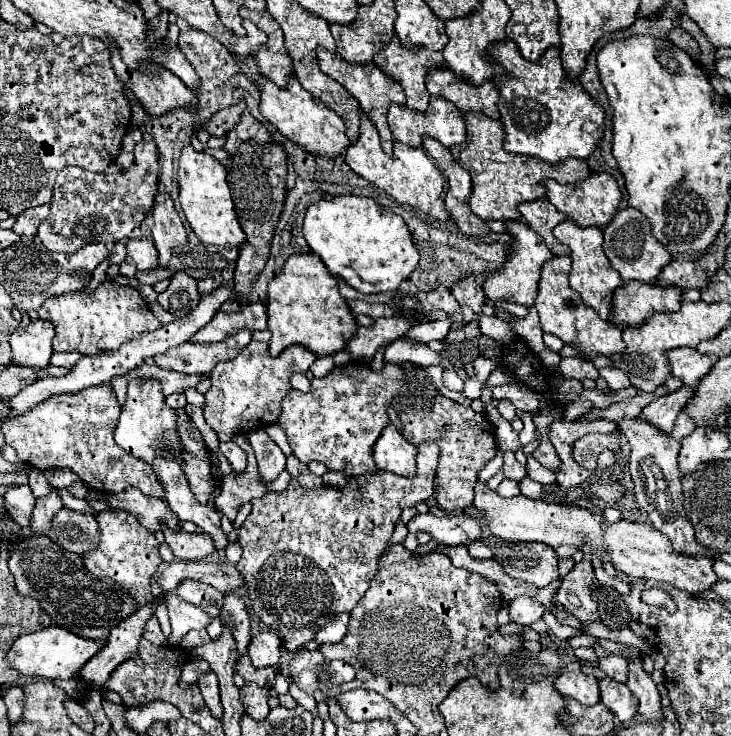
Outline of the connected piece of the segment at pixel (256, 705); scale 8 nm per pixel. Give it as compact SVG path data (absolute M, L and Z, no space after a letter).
M247 682L241 688L241 702L245 706L245 712L257 720L263 720L269 714L269 688L253 686L253 682Z

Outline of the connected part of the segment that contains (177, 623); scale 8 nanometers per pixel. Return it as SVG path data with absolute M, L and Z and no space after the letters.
M169 594L165 599L165 603L171 622L169 644L179 644L181 638L189 630L195 630L195 628L201 630L209 624L209 616L203 610L199 610L193 604L185 602L177 594Z

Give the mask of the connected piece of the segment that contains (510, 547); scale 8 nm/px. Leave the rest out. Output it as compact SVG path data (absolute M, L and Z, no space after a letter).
M503 542L497 546L497 558L501 558L501 564L505 568L505 572L513 578L525 580L529 584L535 584L537 588L545 588L549 582L559 578L559 570L557 570L557 554L551 546L545 544L537 544L537 542Z

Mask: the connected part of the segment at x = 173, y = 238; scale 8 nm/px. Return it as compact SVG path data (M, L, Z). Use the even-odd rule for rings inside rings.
M167 194L163 202L157 202L153 206L153 218L155 218L153 242L159 252L157 268L167 268L175 248L187 244L187 230L173 206L173 200Z

